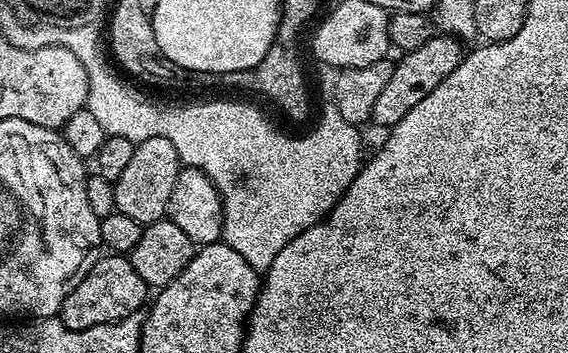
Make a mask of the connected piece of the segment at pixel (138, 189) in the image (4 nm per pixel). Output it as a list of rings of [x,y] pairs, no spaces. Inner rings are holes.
[[[152,137],[136,142],[134,154],[128,160],[127,167],[113,182],[113,194],[117,204],[116,212],[131,215],[142,227],[152,221],[162,220],[166,216],[171,199],[171,191],[175,191],[175,179],[181,174],[182,163],[177,157],[175,143],[166,137]]]

